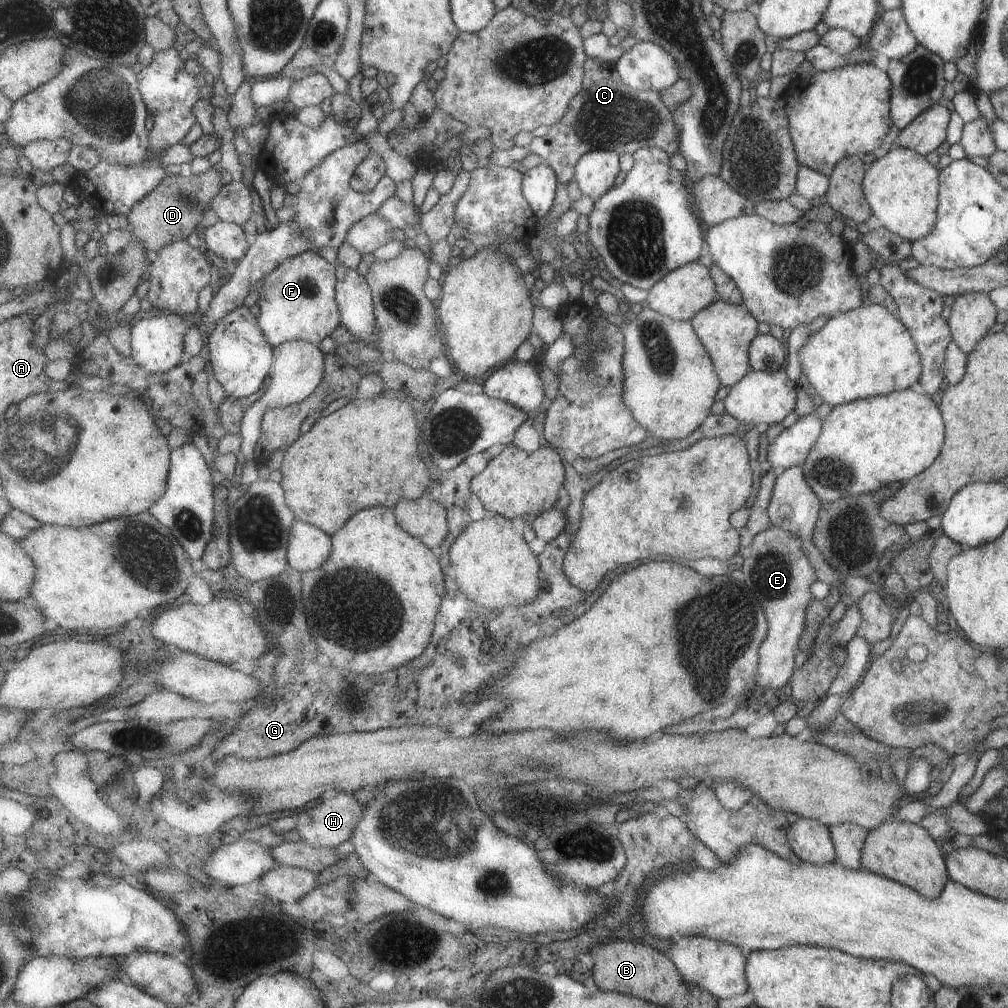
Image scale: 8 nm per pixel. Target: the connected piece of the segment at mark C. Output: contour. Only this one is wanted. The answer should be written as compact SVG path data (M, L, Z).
M588 58L585 70L582 90L567 108L563 120L553 124L547 136L534 137L529 145L532 153L555 170L558 180L564 184L575 180L579 158L590 151L607 150L619 156L632 155L641 148L659 148L668 156L678 152L679 130L675 130L671 111L664 106L659 93L626 86L613 63Z

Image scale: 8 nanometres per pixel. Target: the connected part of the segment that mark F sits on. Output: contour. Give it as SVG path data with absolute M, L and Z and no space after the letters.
M309 250L283 262L259 285L258 304L262 313L259 326L274 348L289 341L306 341L318 345L341 325L341 313L336 299L338 271L327 262L320 250Z

